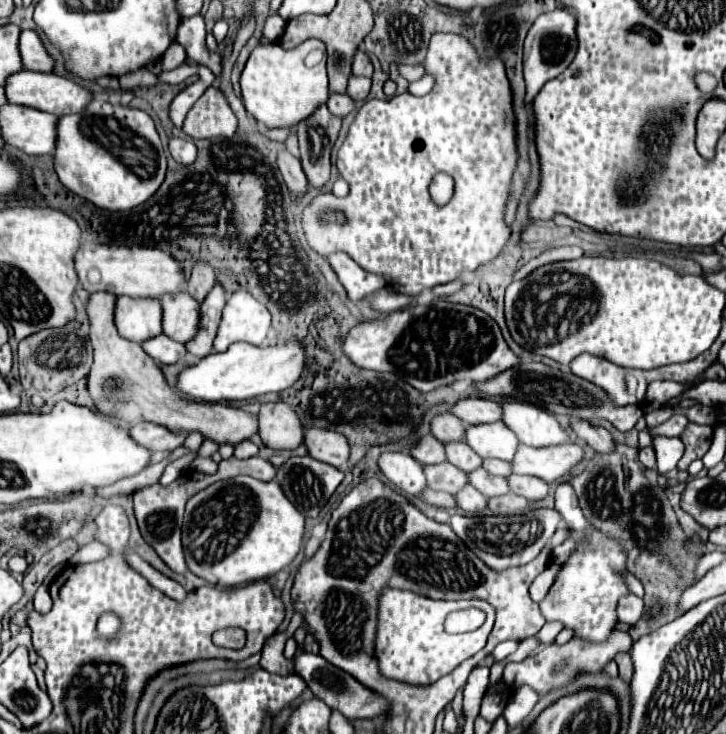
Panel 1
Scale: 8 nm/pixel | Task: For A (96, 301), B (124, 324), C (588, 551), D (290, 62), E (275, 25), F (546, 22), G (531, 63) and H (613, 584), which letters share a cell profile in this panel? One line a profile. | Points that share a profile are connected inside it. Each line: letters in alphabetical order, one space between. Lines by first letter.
A
B
C H
D
E
F G

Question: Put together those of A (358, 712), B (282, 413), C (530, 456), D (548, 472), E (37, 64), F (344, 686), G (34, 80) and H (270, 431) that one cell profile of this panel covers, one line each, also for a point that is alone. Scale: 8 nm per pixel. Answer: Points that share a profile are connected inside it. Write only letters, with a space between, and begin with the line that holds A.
A F
B H
C D
E
G

